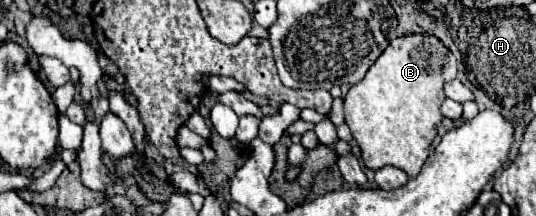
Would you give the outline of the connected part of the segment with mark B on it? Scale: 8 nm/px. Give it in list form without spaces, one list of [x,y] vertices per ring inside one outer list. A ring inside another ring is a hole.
[[[407,34],[389,42],[365,78],[353,84],[343,100],[345,122],[361,148],[361,158],[367,168],[397,166],[409,178],[419,174],[437,126],[443,120],[439,112],[445,100],[443,86],[453,78],[457,78],[455,56],[439,38],[431,34]]]

